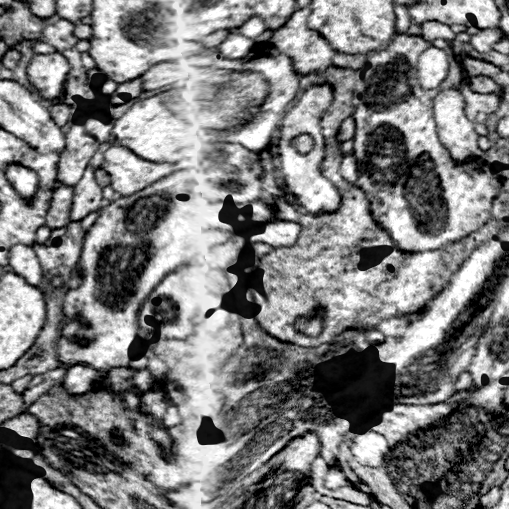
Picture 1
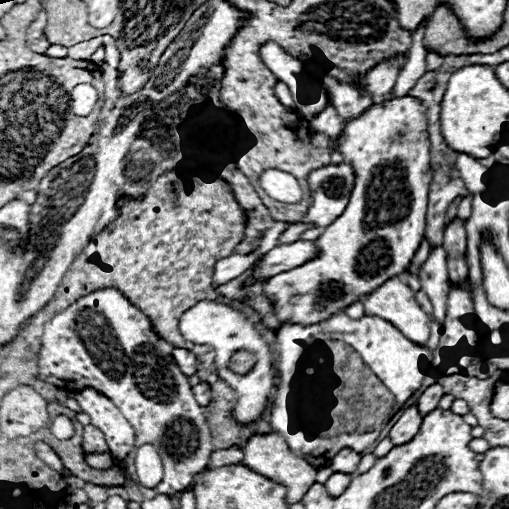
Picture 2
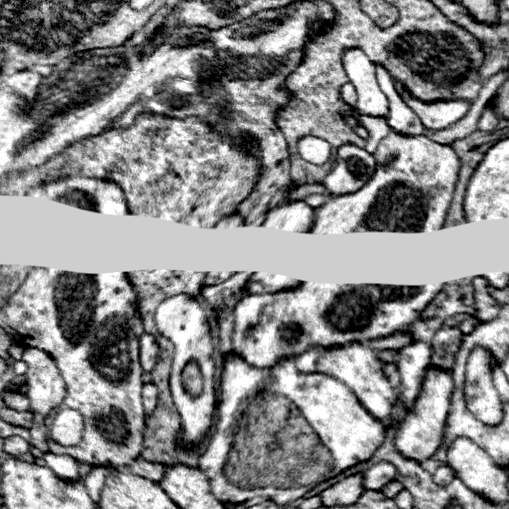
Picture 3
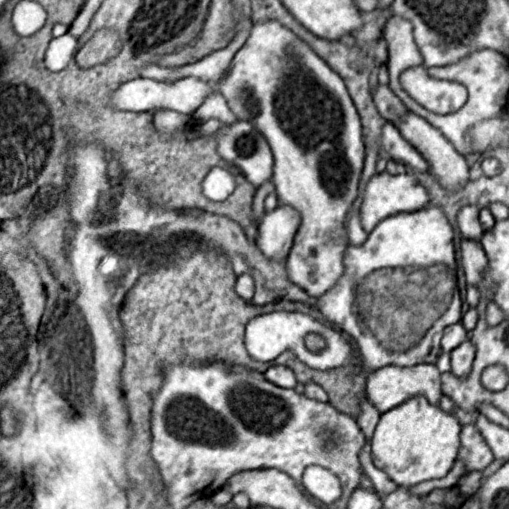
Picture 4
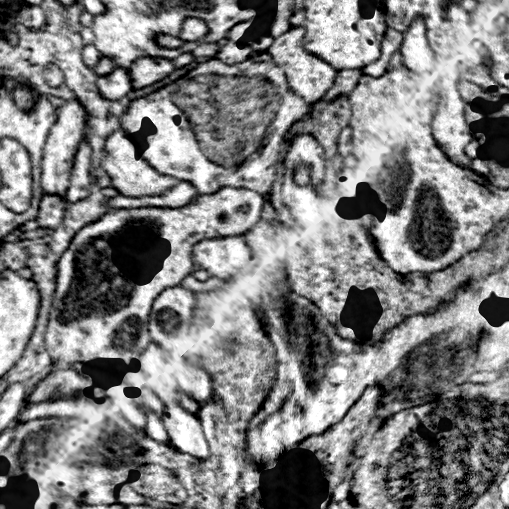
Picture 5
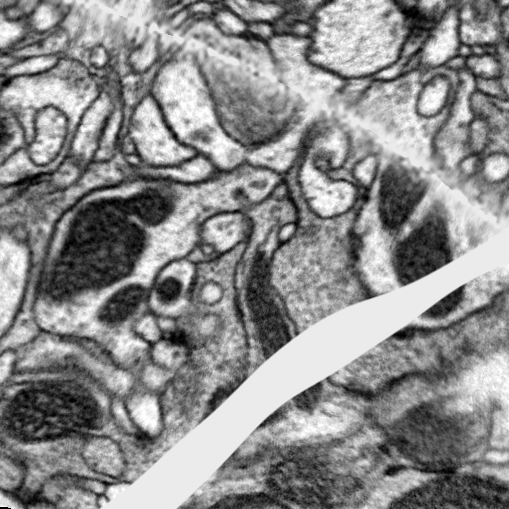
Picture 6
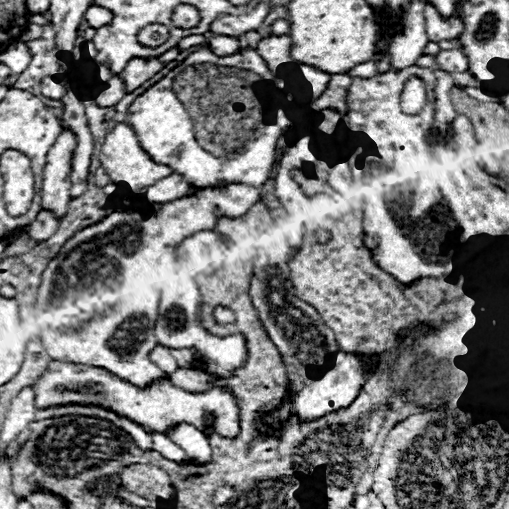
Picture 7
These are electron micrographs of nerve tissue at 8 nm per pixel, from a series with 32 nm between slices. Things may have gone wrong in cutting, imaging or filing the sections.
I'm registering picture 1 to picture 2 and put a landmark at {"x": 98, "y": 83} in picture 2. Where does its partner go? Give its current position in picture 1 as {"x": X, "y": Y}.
{"x": 347, "y": 454}

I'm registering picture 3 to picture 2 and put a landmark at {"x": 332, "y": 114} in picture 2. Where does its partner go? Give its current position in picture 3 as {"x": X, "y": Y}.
{"x": 384, "y": 121}

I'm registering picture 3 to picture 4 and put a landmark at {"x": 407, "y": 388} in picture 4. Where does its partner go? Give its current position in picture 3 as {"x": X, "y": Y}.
{"x": 192, "y": 504}

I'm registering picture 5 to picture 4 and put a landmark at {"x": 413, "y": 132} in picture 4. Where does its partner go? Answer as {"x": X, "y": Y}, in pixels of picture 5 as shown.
{"x": 59, "y": 174}

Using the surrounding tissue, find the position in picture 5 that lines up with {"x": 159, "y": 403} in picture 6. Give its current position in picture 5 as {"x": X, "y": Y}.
{"x": 203, "y": 430}

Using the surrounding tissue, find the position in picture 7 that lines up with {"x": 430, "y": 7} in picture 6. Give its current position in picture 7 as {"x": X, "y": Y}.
{"x": 395, "y": 5}

